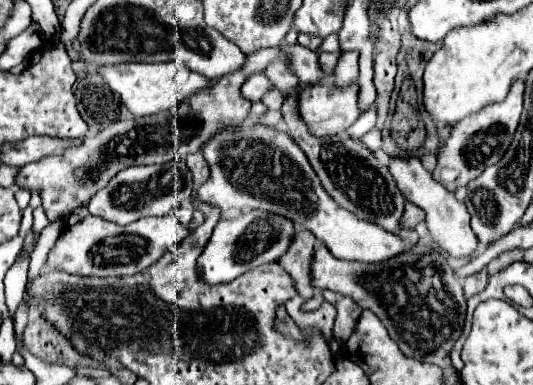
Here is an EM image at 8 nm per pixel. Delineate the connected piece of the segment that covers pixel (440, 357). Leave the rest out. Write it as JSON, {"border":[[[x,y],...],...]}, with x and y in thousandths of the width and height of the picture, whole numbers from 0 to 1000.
{"border":[[[598,634],[583,670],[583,743],[591,753],[625,753],[632,764],[662,774],[662,784],[681,800],[696,805],[726,852],[730,873],[745,888],[749,909],[756,909],[764,925],[794,940],[820,945],[824,956],[842,956],[842,914],[854,894],[854,883],[869,862],[872,842],[872,810],[876,810],[876,779],[869,769],[869,748],[854,717],[854,701],[846,696],[835,655],[809,634],[779,634],[775,644],[760,644],[752,660],[711,681],[711,686],[681,686],[681,681],[647,681],[632,675],[614,655],[606,634]]]}

